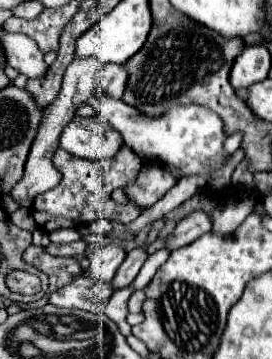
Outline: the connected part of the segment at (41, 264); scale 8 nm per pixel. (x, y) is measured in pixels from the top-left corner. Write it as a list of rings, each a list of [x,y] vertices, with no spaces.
[[[31,245],[23,253],[23,261],[37,267],[39,271],[47,273],[49,277],[49,293],[69,285],[77,275],[83,273],[79,261],[75,257],[53,257],[43,247]]]

